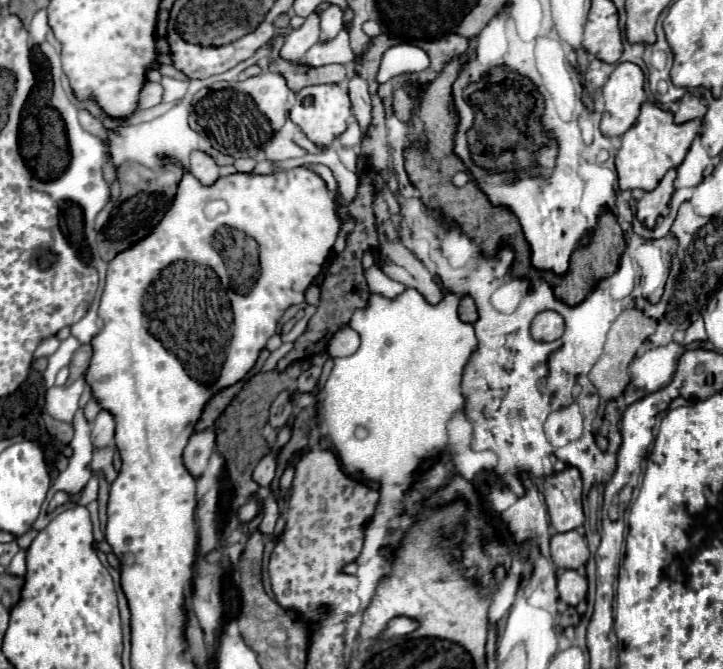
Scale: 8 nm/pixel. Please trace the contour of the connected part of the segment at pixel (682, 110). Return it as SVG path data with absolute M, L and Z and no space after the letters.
M684 94L680 100L680 108L674 114L674 120L678 124L682 124L682 122L688 122L694 118L702 118L704 114L706 114L706 104L700 98L696 98L694 94Z

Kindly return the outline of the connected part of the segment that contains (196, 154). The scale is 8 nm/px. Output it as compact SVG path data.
M194 150L190 154L190 172L202 182L202 184L214 184L220 176L220 166L214 162L212 156L208 156L202 150Z

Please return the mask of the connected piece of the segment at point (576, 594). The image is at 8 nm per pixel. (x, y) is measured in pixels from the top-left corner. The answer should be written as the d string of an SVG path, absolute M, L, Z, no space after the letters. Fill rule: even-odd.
M564 570L558 576L558 594L562 602L576 606L586 596L586 578L578 570Z

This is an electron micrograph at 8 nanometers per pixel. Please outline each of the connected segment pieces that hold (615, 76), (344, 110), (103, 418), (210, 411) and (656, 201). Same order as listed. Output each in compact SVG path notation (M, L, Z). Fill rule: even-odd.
M618 62L614 72L610 74L608 82L602 88L602 96L604 96L604 102L606 102L606 112L602 114L600 130L606 136L622 136L636 122L636 118L640 114L640 106L646 100L642 68L634 62Z
M322 84L322 86L310 86L302 88L296 94L296 104L290 110L290 120L318 146L318 148L328 148L334 138L338 138L346 126L348 118L352 116L350 108L350 98L348 98L348 84Z
M102 410L92 424L92 446L106 448L114 440L114 418L110 412Z
M242 384L230 386L226 388L226 392L220 392L218 396L214 396L214 400L210 400L210 404L206 404L206 412L202 412L202 420L198 420L196 430L206 430L212 428L214 422L220 418L220 414L226 410L226 406L234 400L234 396L240 392Z
M668 170L664 174L664 178L658 182L658 186L650 192L644 192L644 196L638 200L638 210L636 210L636 218L652 228L656 224L656 218L662 214L662 210L668 206L672 194L674 194L674 178L676 178L676 170Z

